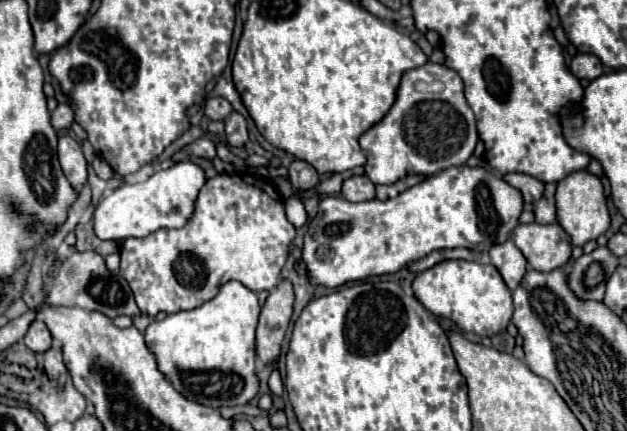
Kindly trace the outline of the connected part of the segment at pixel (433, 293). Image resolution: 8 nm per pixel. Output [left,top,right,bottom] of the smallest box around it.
[413,261,513,337]

